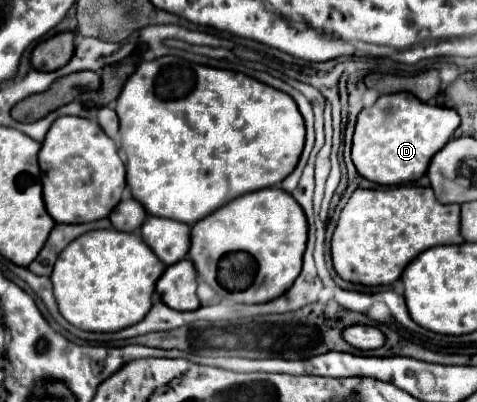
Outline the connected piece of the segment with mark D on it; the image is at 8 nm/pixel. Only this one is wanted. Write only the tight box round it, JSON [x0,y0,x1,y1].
[352,92,460,186]

